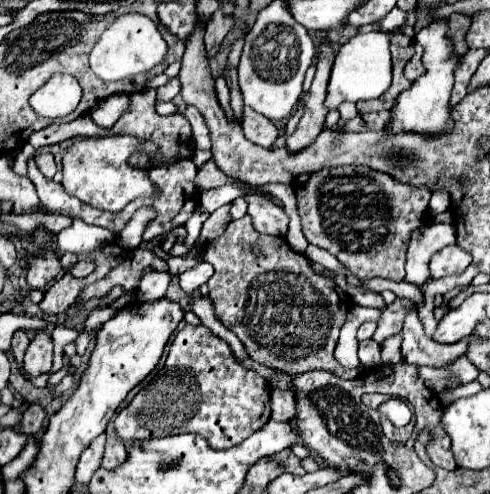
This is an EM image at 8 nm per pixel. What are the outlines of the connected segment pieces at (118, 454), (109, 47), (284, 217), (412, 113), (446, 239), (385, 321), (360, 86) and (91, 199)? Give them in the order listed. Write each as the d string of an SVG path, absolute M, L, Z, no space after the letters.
M112 424L106 430L106 446L104 446L104 456L102 456L102 466L104 468L116 468L118 464L122 464L122 460L126 460L126 444L116 438L116 432L112 428Z
M138 13L122 14L110 24L110 28L104 30L100 40L94 44L90 56L90 68L108 82L124 80L140 72L152 70L156 64L164 60L166 54L166 42L159 31L158 26L147 16Z
M248 192L244 198L248 200L248 214L252 216L252 224L260 234L286 236L290 218L280 206L270 202L260 192Z
M432 20L424 30L416 34L414 40L424 48L422 62L424 62L426 74L420 76L406 92L398 96L396 106L392 108L392 122L388 124L388 130L392 130L392 134L400 130L412 130L412 132L438 136L446 132L446 128L450 128L450 124L454 122L450 120L452 108L448 106L448 100L450 100L450 90L454 84L452 68L456 66L458 58L454 58L454 46L450 44L446 36L446 28L448 28L446 20Z
M434 224L422 226L408 246L408 262L406 262L406 282L414 282L418 288L426 284L430 278L428 262L430 256L444 246L456 244L456 228L452 224Z
M398 298L398 300L394 300L390 306L386 306L384 312L382 312L382 316L380 316L380 320L378 320L378 328L376 328L374 336L372 336L372 340L374 340L378 346L382 346L386 338L398 334L398 332L402 330L404 316L406 316L406 312L410 312L410 310L414 310L414 302L408 302L408 300L404 300L404 298Z
M368 32L368 34L356 34L350 38L336 54L332 76L328 84L328 98L326 106L330 110L336 110L342 102L360 102L360 100L372 100L382 96L392 82L392 64L390 64L390 38L398 34L396 32Z
M124 134L98 136L72 144L62 158L64 190L78 200L86 200L88 206L106 212L120 212L128 202L142 196L152 196L154 184L150 182L148 172L144 168L132 168L128 164L130 156L138 150L144 150L152 156L156 148L150 142L142 144L142 140L138 140L136 136L124 136Z

